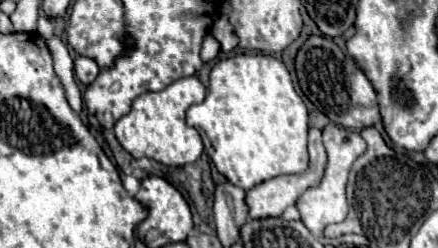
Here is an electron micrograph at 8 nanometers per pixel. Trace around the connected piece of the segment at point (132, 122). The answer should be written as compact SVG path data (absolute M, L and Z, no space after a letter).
M197 76L181 78L161 92L145 92L133 100L131 112L117 120L115 136L123 150L127 150L133 158L147 156L169 168L191 164L201 156L203 142L199 132L185 124L185 112L201 100L205 100L205 86L197 80Z

